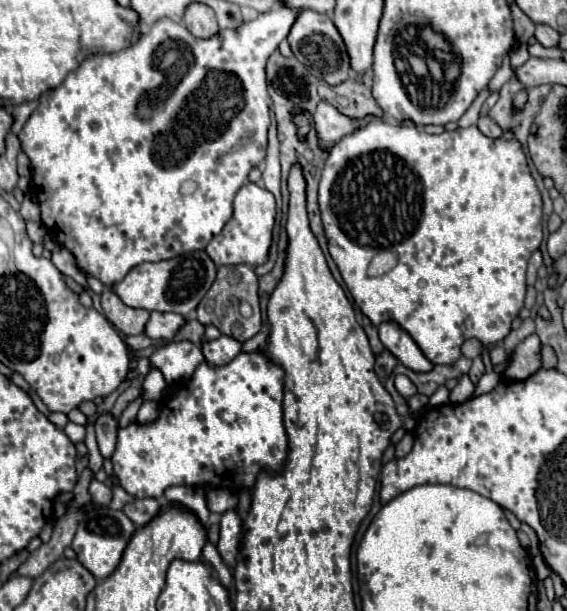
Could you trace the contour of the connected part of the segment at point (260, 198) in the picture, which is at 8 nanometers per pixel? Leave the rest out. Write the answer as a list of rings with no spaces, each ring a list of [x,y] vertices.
[[[246,183],[234,199],[234,217],[232,223],[226,223],[224,229],[212,237],[212,241],[206,247],[206,253],[216,261],[216,265],[236,265],[244,263],[250,267],[258,267],[268,261],[268,251],[272,245],[272,229],[276,219],[276,201],[274,195],[258,187],[256,183]]]

